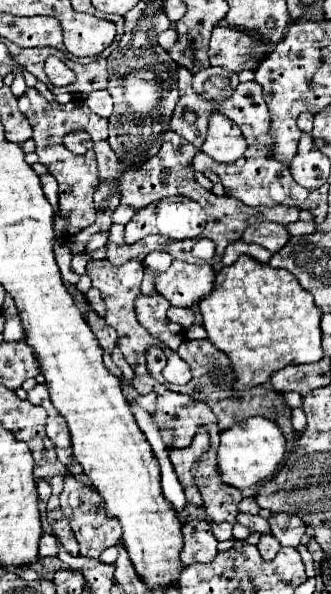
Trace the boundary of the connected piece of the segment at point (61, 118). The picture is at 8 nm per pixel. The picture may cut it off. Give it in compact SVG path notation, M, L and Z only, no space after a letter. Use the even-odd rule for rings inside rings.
M26 88L26 92L18 98L18 108L20 112L30 120L34 128L34 142L36 142L36 154L40 156L40 162L48 166L48 172L58 180L58 192L60 192L60 214L70 220L66 226L66 232L72 236L80 232L82 228L90 226L96 220L96 210L94 210L94 190L98 188L98 170L96 170L96 157L93 150L87 154L78 156L69 151L63 142L64 136L70 132L86 132L90 134L92 142L108 138L108 120L96 116L90 112L90 108L82 100L72 100L68 104L58 104L58 102L48 102L40 96L36 88Z

